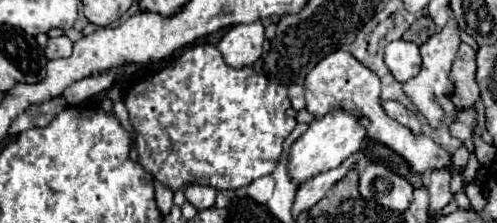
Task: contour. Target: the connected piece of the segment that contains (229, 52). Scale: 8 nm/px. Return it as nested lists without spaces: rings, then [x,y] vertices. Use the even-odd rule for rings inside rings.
[[[257,20],[251,24],[237,24],[227,30],[219,40],[217,48],[229,66],[243,68],[251,66],[261,56],[263,40],[263,24]]]

